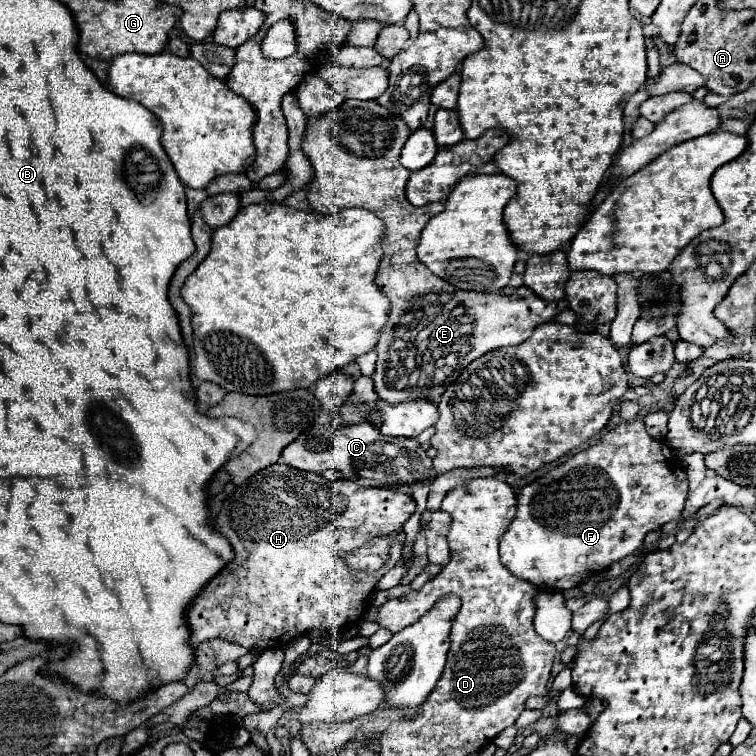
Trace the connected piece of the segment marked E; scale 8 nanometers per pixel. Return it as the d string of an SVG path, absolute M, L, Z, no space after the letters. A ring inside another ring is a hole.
M345 101L339 109L323 115L317 119L317 123L309 123L305 137L303 137L303 151L307 159L313 165L315 179L309 183L309 205L321 214L336 214L347 207L361 207L367 211L373 211L377 217L381 217L387 225L387 237L385 237L385 255L381 259L379 271L377 271L377 285L391 301L391 315L389 315L389 327L385 327L381 333L381 339L377 343L377 369L373 375L375 391L377 395L391 403L405 403L413 399L427 399L431 403L439 403L441 395L445 393L443 387L453 383L461 371L475 361L477 357L489 353L491 349L499 349L505 345L519 345L533 329L541 323L551 321L559 311L567 309L567 301L543 301L539 299L529 287L519 287L511 295L501 293L471 293L461 291L447 281L433 275L419 259L417 259L417 239L427 225L427 221L441 213L445 209L443 203L431 203L425 207L413 207L405 197L405 183L409 177L409 171L401 167L399 153L405 145L411 131L407 125L395 117L383 111L377 101Z

